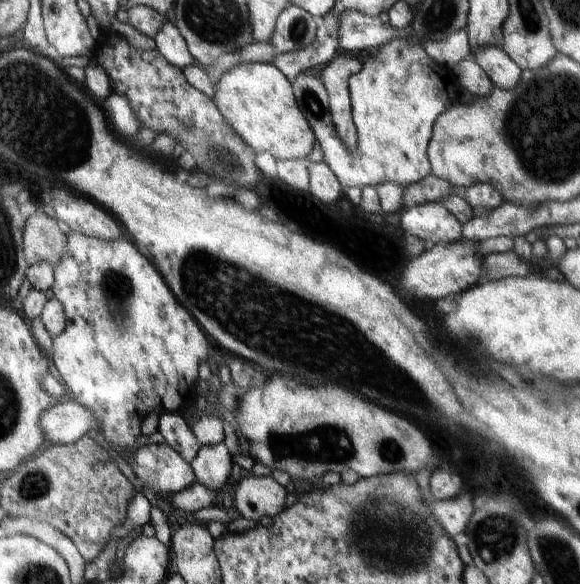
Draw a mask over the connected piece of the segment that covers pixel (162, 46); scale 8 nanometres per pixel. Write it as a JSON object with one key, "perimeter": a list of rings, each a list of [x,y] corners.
{"perimeter":[[[167,19],[162,25],[160,32],[153,38],[157,49],[164,58],[175,66],[183,69],[194,65],[194,58],[188,50],[186,41],[182,38],[177,26]]]}

